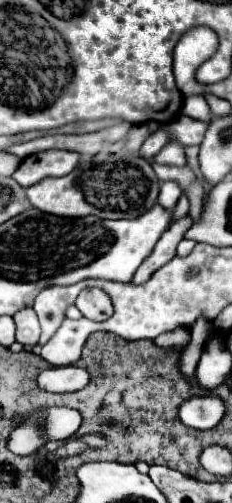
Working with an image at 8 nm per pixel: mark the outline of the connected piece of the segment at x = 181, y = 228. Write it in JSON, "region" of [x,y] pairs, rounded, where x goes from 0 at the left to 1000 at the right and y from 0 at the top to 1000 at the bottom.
{"region":[[[802,429],[784,437],[767,437],[767,445],[741,445],[707,469],[681,477],[681,485],[664,489],[655,505],[603,525],[603,533],[586,537],[569,565],[612,565],[621,557],[638,557],[681,533],[698,533],[716,521],[733,521],[759,509],[759,489],[784,477],[793,461],[828,449],[828,437]]]}

